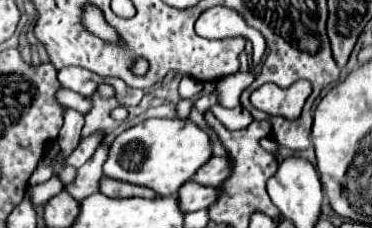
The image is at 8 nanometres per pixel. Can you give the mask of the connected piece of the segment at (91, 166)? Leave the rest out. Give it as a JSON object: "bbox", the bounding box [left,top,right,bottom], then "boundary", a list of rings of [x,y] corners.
{"bbox":[66,142,108,200],"boundary":[[[100,142],[94,156],[78,170],[78,176],[72,184],[66,184],[66,192],[70,192],[76,200],[84,200],[90,194],[98,192],[98,180],[102,178],[102,166],[108,158],[108,144]]]}

